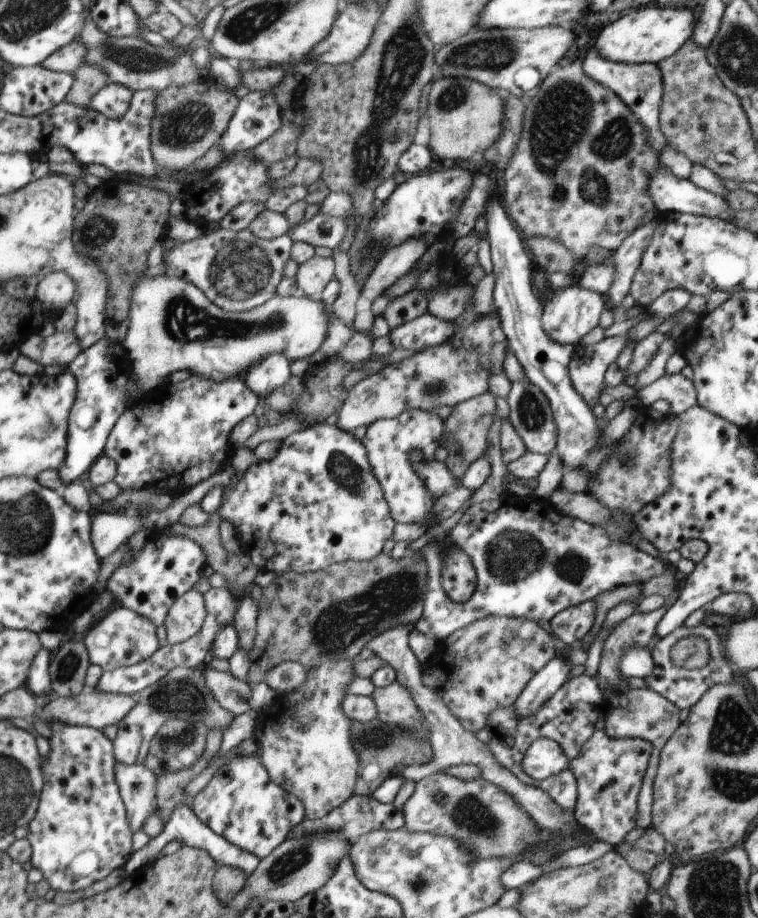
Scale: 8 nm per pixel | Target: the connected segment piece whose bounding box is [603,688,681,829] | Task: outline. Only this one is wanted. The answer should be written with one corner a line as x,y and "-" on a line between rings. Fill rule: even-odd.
652,689
629,690
626,699
615,707
613,712
607,716
603,730
610,738
640,738
652,744
653,749
650,755
648,768
642,780
642,786
638,795
638,818
636,825
648,829
651,826
651,810
654,800
654,779
658,770
660,753
665,742
672,738
672,734
681,725
678,714
680,709
670,700

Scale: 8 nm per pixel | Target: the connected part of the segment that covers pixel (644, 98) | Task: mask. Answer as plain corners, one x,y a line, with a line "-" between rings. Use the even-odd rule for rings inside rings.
594,50
594,54
586,56
583,61
584,72
588,78
592,78
594,82
606,86
608,90
612,90
626,106
632,108
632,112
636,114
637,120
644,126
644,130
648,132
648,144
654,150
654,154
662,154
666,139
662,134
659,123
659,110
663,97
664,82
662,80
662,72
658,68
657,63
628,63
628,62
610,62
598,56
598,52

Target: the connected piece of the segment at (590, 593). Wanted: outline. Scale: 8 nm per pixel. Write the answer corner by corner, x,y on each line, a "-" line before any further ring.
506,492
498,499
485,500
470,506
447,535
448,540
454,546
458,546
458,550
464,550
464,554
471,558
472,566
476,570
476,586
474,594
471,594
466,602
454,602
441,584
442,554
448,554
450,548
440,548
429,542
420,549
420,554
428,566
428,582
424,596
424,614
415,628
426,636
436,638
438,643
446,640
456,630
465,629
468,624
473,624
486,616
526,618
537,623
540,620
548,622
571,606
594,600
596,596
618,586
645,583
672,567
661,558
654,558
634,545
612,540
601,526
588,524
579,518
561,516
548,501
533,497
522,499

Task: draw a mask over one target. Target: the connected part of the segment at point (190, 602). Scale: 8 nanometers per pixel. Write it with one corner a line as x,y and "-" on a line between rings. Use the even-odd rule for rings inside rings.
190,590
174,610
170,610
170,622
165,622
167,641
171,645
186,642
198,634
206,620
204,596
197,590

